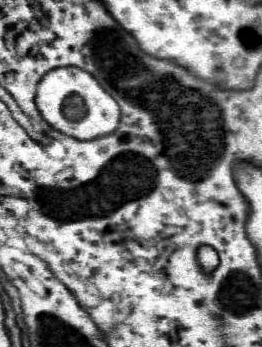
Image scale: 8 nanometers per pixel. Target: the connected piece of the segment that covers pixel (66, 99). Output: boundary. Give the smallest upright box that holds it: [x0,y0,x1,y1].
[36,68,120,140]

